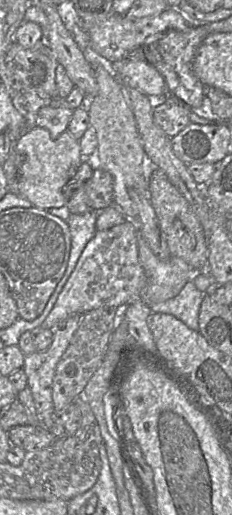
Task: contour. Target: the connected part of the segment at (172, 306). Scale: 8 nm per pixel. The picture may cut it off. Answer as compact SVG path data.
M190 279L175 297L148 306L151 312L173 315L190 329L199 331L198 316L203 297L204 293Z

